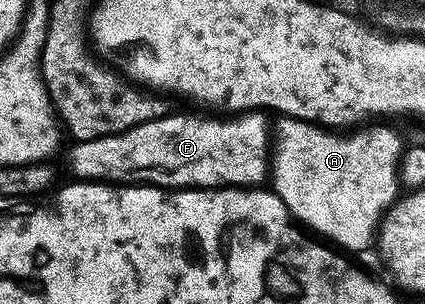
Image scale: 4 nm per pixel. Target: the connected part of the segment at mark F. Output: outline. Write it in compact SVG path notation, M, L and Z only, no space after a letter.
M261 111L239 113L234 117L209 117L213 119L195 119L191 115L172 115L166 113L159 119L152 119L146 123L135 125L123 133L115 133L107 137L99 137L91 141L77 141L69 151L69 167L74 171L76 178L81 181L104 181L114 185L148 185L150 187L168 187L170 189L196 189L199 187L243 187L252 188L266 182L267 168L270 166L271 156L271 123L264 119Z

